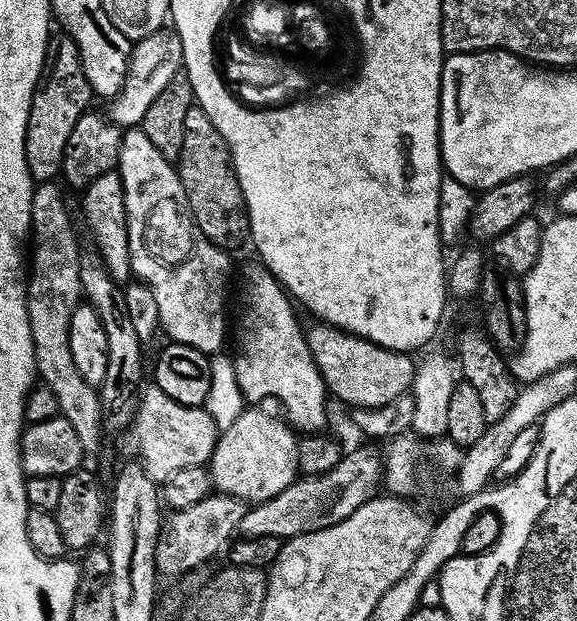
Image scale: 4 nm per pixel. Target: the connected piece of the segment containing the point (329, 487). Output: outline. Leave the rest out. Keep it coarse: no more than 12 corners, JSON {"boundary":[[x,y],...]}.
{"boundary":[[348,451],[249,507],[247,538],[328,528],[380,490],[383,461]]}

